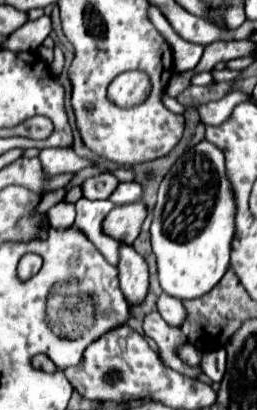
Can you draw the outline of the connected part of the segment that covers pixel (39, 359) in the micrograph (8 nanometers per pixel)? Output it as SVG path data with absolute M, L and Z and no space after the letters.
M44 354L36 355L32 359L32 365L36 369L43 370L48 373L53 373L56 370L54 363Z

